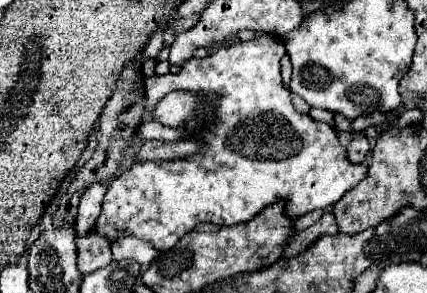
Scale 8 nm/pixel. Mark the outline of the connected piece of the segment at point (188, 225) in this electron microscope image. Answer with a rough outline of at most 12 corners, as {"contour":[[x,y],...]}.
{"contour":[[273,35],[149,75],[205,93],[201,153],[111,181],[93,233],[157,251],[367,171],[295,111]]}

